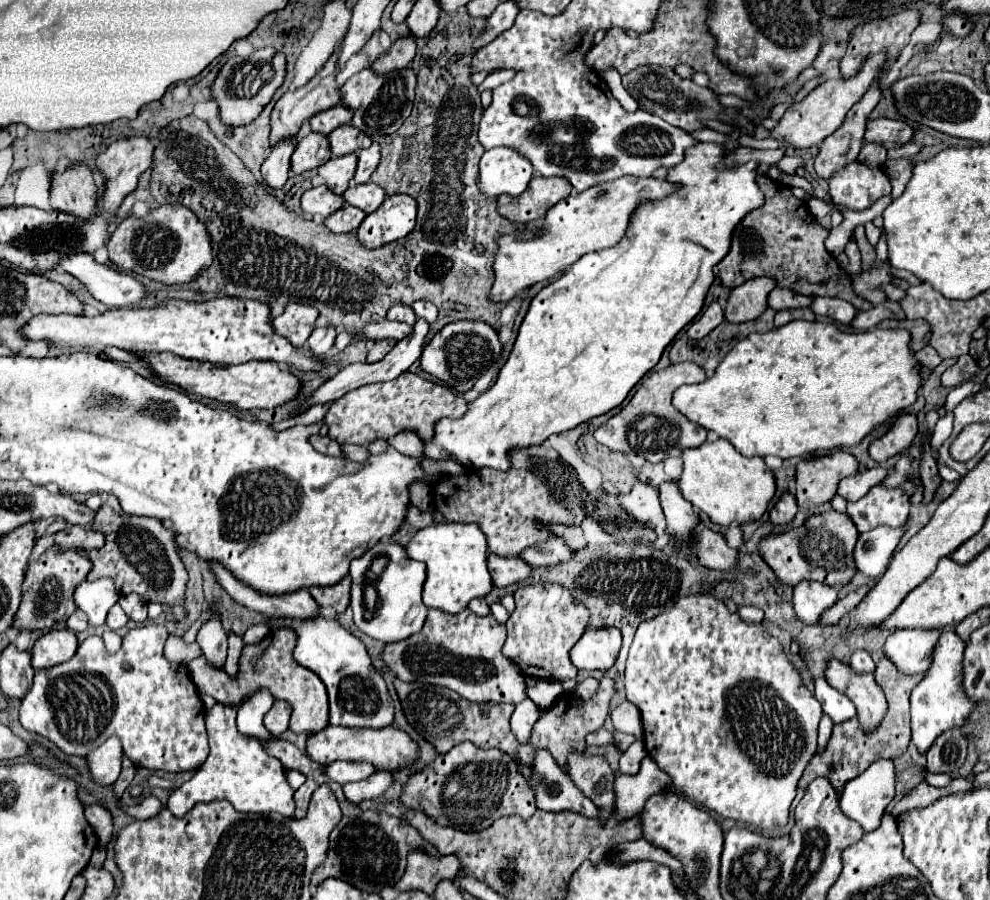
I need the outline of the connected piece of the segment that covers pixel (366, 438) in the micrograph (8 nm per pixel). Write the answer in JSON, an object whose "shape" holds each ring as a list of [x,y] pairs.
{"shape":[[[405,371],[393,381],[363,385],[333,401],[325,415],[325,423],[329,427],[329,437],[333,441],[367,447],[375,439],[389,439],[391,435],[405,429],[411,429],[423,441],[429,441],[433,437],[435,421],[439,421],[441,417],[457,419],[465,413],[467,401],[455,391],[451,391],[447,385],[425,381],[423,377]]]}

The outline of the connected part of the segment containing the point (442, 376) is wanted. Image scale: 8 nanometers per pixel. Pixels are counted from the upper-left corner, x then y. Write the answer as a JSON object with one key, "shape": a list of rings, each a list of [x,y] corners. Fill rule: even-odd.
{"shape":[[[453,321],[445,325],[423,349],[421,355],[421,369],[439,381],[447,383],[451,389],[465,393],[469,391],[475,381],[501,357],[501,343],[497,331],[483,323],[483,321]]]}

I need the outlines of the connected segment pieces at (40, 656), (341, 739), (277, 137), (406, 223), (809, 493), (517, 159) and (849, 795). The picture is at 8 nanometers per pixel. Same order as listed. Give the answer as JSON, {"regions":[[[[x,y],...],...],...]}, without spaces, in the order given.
{"regions":[[[[55,629],[39,637],[31,649],[33,669],[49,669],[69,661],[77,651],[77,637],[69,629]]],[[[327,725],[319,733],[311,733],[305,743],[307,755],[315,759],[319,765],[331,765],[333,761],[367,761],[373,763],[379,769],[385,771],[395,771],[403,769],[407,765],[413,765],[417,759],[417,745],[409,739],[407,733],[395,729],[395,727],[385,727],[385,729],[349,729],[349,727],[333,727]]],[[[335,51],[327,63],[321,67],[321,71],[303,85],[303,89],[295,89],[295,91],[287,91],[277,103],[275,109],[271,113],[271,145],[277,145],[279,141],[293,137],[299,133],[301,125],[307,123],[315,113],[321,113],[325,109],[331,109],[335,105],[339,105],[339,87],[335,83],[335,75],[337,75],[337,59],[339,59],[339,51]]],[[[389,195],[377,211],[363,219],[357,229],[357,237],[367,247],[381,247],[385,243],[407,237],[415,227],[415,217],[417,201],[411,195]]],[[[833,451],[823,457],[799,461],[795,475],[799,507],[815,507],[831,501],[837,493],[839,479],[855,475],[857,469],[857,459],[847,451]]],[[[511,147],[489,149],[483,153],[483,157],[479,161],[479,189],[487,197],[499,197],[503,193],[517,197],[527,189],[531,175],[533,175],[533,167],[531,167],[529,159],[525,155],[519,155],[519,151],[515,151]]],[[[879,759],[865,773],[849,781],[843,789],[841,809],[857,821],[865,831],[879,827],[887,805],[895,797],[895,767],[893,761]]]]}

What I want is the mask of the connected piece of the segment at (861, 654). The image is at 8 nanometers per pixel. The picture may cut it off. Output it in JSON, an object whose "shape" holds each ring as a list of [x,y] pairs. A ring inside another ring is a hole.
{"shape":[[[855,651],[851,655],[851,669],[857,673],[873,673],[875,671],[875,663],[871,659],[871,655],[867,651]]]}

